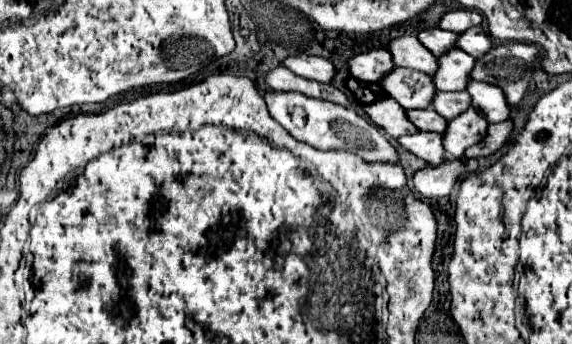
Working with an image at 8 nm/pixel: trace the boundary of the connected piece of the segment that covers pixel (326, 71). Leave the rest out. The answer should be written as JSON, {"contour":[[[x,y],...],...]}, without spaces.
{"contour":[[[305,53],[287,57],[283,61],[283,65],[287,69],[291,69],[299,77],[311,79],[311,81],[319,81],[319,83],[331,83],[331,79],[335,75],[335,69],[333,69],[333,65],[327,59],[305,55]]]}

